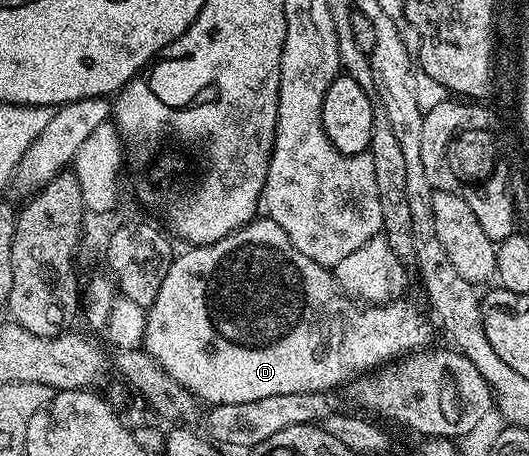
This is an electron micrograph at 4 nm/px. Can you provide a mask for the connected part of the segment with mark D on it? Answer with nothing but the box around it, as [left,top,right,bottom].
[142,217,431,407]

